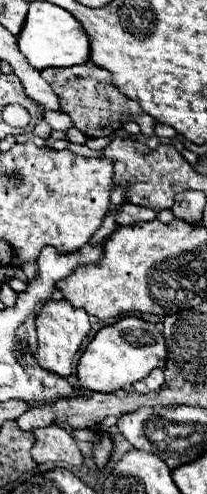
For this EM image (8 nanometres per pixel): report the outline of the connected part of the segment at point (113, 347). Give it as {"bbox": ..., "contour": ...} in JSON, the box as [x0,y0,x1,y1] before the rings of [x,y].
{"bbox":[77,316,167,392],"contour":[[[127,316],[115,324],[101,328],[79,358],[77,382],[91,392],[115,392],[143,380],[153,368],[163,368],[167,346],[159,328],[137,316]]]}

